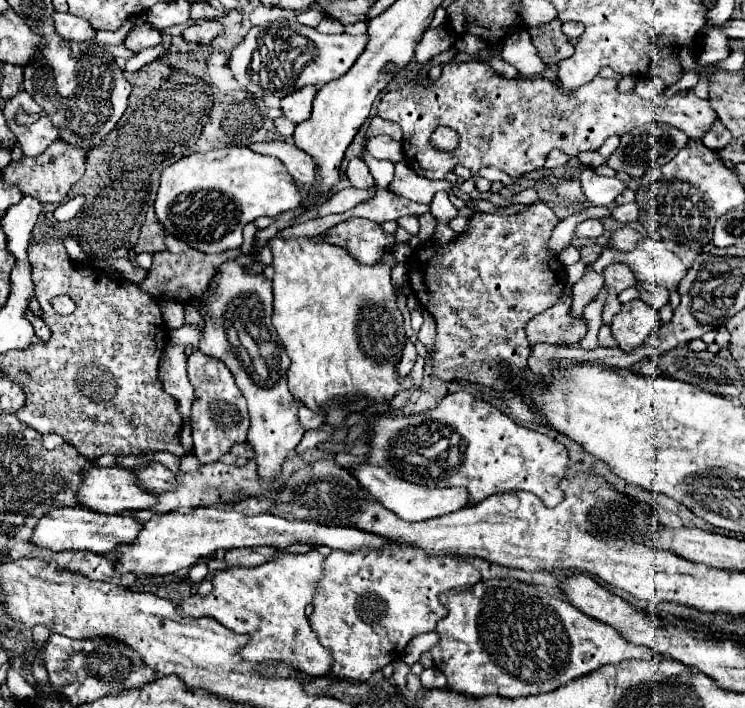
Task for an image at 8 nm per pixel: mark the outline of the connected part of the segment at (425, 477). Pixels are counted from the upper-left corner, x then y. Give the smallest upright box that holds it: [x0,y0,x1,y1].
[367,392,569,508]

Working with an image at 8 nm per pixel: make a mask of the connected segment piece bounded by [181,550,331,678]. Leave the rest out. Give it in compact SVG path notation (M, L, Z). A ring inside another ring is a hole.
M317 550L307 554L283 554L271 562L265 562L261 566L233 566L223 572L215 574L215 588L209 596L191 596L181 602L181 614L183 616L211 616L223 626L227 626L233 632L249 634L251 642L241 650L241 656L249 662L257 660L281 660L291 666L299 666L307 660L307 674L311 676L331 676L331 650L323 648L315 636L315 632L309 628L309 620L305 616L305 606L313 602L315 588L319 580L323 578L323 560L325 556Z

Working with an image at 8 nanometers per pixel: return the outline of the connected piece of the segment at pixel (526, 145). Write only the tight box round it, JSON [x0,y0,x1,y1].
[379,62,719,180]

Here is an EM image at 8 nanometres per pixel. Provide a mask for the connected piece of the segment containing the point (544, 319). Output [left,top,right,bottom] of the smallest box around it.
[527,286,587,344]

